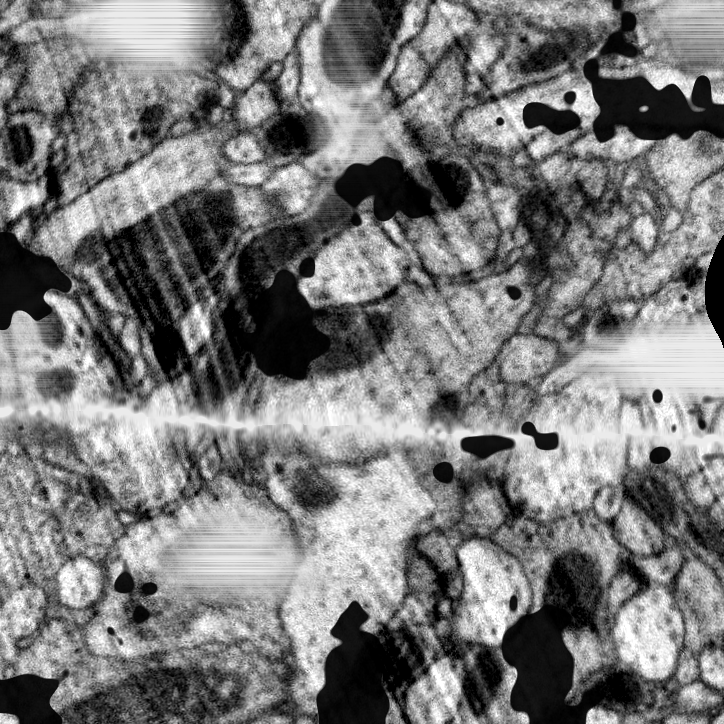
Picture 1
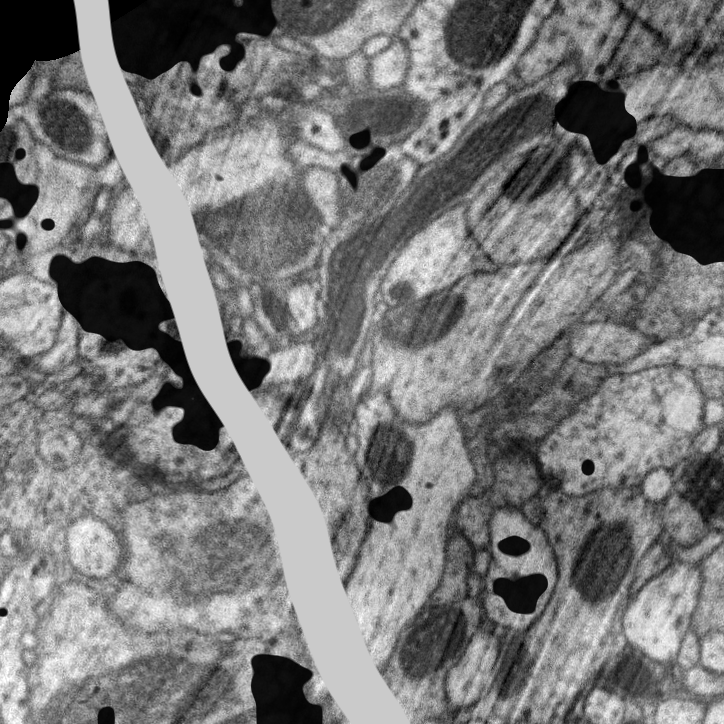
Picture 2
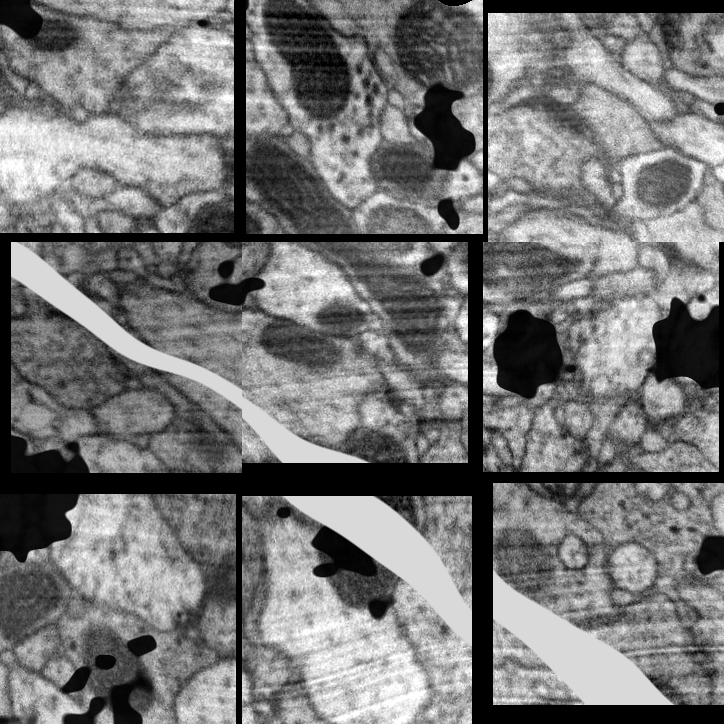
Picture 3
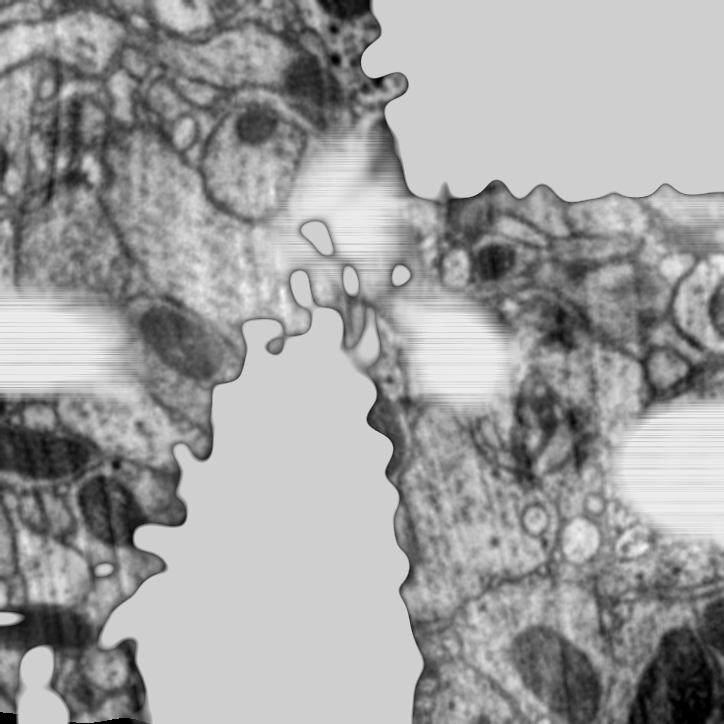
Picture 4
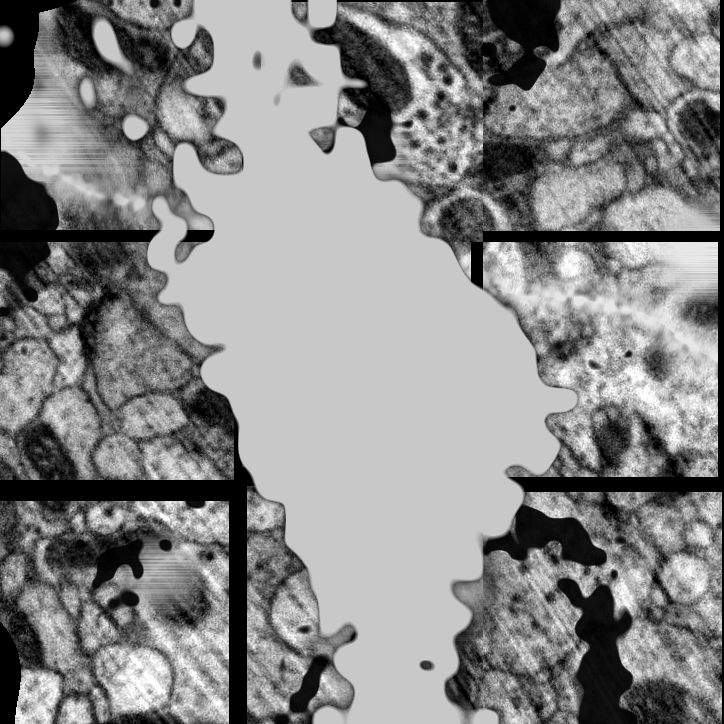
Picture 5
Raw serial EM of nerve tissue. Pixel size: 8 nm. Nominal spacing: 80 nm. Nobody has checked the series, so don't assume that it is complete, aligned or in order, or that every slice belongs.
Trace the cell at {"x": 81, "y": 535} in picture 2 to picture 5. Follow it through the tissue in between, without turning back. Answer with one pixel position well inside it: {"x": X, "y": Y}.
{"x": 685, "y": 578}

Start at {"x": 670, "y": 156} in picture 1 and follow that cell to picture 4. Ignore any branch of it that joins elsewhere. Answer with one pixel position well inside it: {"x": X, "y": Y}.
{"x": 15, "y": 94}

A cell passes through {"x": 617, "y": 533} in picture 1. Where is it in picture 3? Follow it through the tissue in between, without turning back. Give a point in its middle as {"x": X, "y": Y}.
{"x": 31, "y": 655}

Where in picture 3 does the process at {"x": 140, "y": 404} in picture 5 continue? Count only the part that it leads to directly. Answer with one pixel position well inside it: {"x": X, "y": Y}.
{"x": 136, "y": 412}

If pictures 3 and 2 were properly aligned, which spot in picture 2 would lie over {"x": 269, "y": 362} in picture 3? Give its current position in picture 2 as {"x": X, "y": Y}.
{"x": 464, "y": 327}

